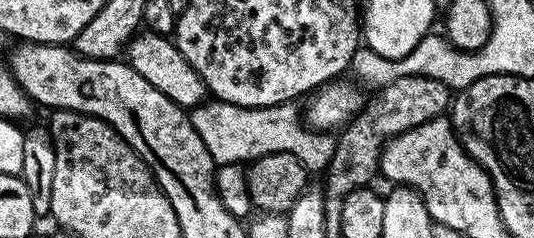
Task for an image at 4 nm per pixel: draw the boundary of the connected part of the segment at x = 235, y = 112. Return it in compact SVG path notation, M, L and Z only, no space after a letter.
M213 99L192 108L189 120L195 125L196 132L203 138L214 164L218 166L231 167L231 164L241 161L252 163L264 155L287 152L306 167L307 159L315 159L315 139L321 133L305 128L298 106L300 104L294 101L277 106L241 107Z

